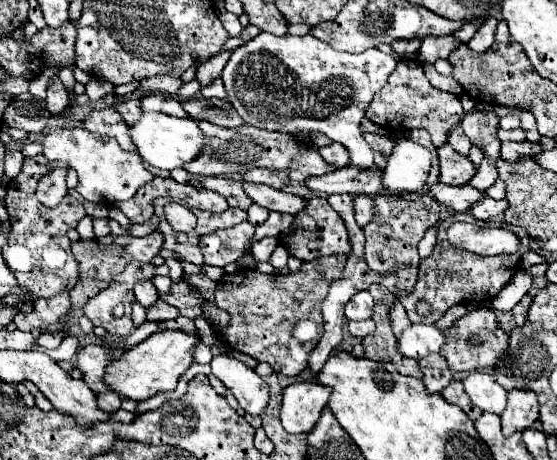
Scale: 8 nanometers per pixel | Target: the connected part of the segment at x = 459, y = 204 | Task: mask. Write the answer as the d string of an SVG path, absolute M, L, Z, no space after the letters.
M434 183L432 187L428 187L428 193L442 205L446 205L452 211L468 211L470 205L478 199L484 197L482 191L476 191L470 185L460 185L460 187L452 187L452 185L444 185L444 183Z

